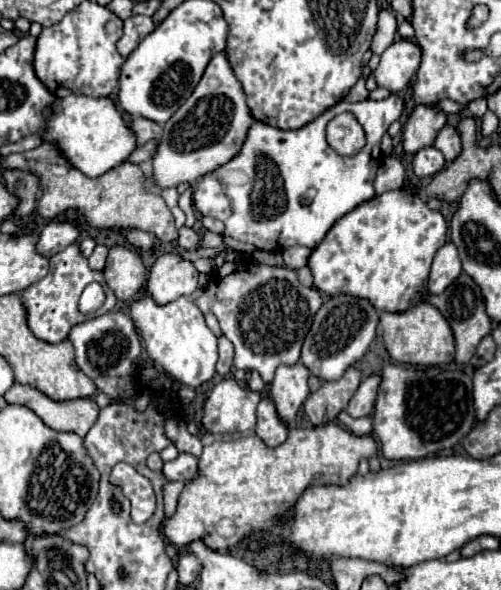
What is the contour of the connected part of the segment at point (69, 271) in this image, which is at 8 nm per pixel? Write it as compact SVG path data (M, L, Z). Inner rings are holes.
M74 243L74 245L68 245L64 251L60 251L58 255L54 255L54 257L50 259L50 273L48 273L40 283L36 283L36 285L24 289L24 291L20 293L20 297L22 297L22 301L24 301L24 307L28 309L28 327L32 329L32 333L34 333L38 339L42 339L42 341L46 341L46 343L60 343L60 341L68 339L68 333L70 333L70 329L72 329L74 325L84 323L84 321L88 321L88 319L94 319L96 315L104 315L104 313L112 311L114 305L116 305L116 297L114 297L114 293L108 289L102 271L92 271L92 269L88 267L88 261L80 255L76 243ZM94 281L96 281L96 283L102 283L102 285L106 287L106 303L104 303L94 315L86 317L86 315L82 315L82 313L78 311L78 299L80 299L84 287L90 285L90 283L94 283Z

